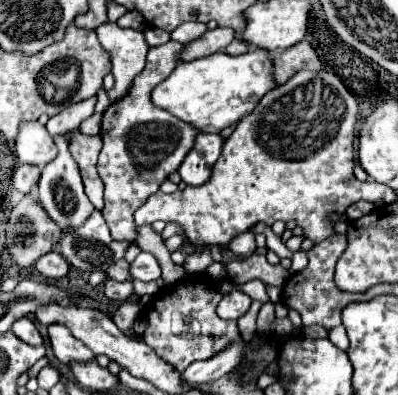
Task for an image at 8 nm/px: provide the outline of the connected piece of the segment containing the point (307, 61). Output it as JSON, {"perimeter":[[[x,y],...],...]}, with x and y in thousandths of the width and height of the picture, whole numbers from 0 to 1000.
{"perimeter":[[[771,101],[741,111],[736,122],[686,137],[686,182],[691,182],[696,218],[721,208],[751,177],[802,182],[807,172],[812,172],[812,162]]]}

